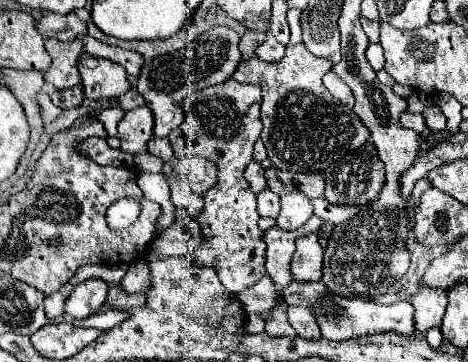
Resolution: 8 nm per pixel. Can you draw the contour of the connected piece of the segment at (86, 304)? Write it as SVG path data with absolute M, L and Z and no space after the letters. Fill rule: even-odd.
M91 278L81 282L65 302L65 312L75 318L87 318L95 314L107 302L107 282Z

